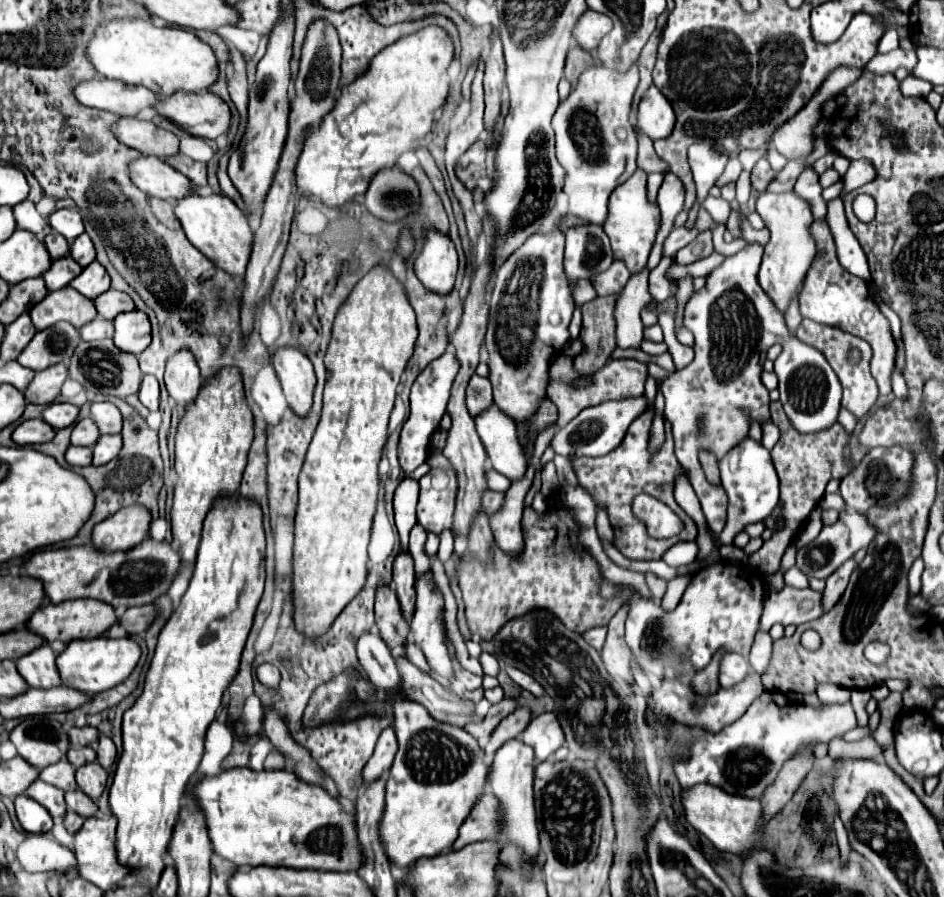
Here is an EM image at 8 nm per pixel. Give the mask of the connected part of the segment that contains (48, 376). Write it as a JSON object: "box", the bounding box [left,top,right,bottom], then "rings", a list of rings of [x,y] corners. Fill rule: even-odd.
{"box":[25,364,69,404],"rings":[[[55,364],[43,372],[37,372],[25,390],[25,400],[31,404],[51,404],[61,394],[61,386],[67,376],[69,370],[65,364]]]}

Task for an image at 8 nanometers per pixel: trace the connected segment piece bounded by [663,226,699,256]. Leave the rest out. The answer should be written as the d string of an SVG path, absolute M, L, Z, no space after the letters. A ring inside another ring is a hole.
M685 226L683 228L673 228L669 232L669 236L665 238L665 242L663 242L663 256L677 254L677 250L681 250L683 246L687 246L697 234L699 232L695 228L691 228L691 230L687 230Z

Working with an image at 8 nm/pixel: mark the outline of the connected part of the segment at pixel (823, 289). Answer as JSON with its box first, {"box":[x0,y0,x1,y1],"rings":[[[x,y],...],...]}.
{"box":[799,220,897,394],"rings":[[[825,220],[813,222],[811,232],[813,232],[813,238],[817,242],[817,248],[823,250],[823,256],[813,262],[813,266],[807,274],[807,282],[805,282],[805,288],[803,288],[801,298],[799,298],[801,316],[811,318],[819,324],[841,328],[843,332],[849,332],[849,334],[859,336],[865,342],[869,342],[871,348],[873,348],[871,374],[877,380],[879,392],[889,394],[891,392],[891,374],[893,374],[893,368],[895,368],[895,354],[897,354],[897,346],[895,346],[895,340],[891,336],[889,320],[881,314],[879,306],[871,298],[867,282],[859,276],[849,274],[839,264],[837,254],[835,254],[835,242],[833,242],[833,236],[831,236],[831,230],[829,230],[827,222]]]}

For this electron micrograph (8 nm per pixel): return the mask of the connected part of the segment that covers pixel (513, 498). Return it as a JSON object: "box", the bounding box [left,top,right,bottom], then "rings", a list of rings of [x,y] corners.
{"box":[489,466,535,556],"rings":[[[529,466],[527,474],[521,480],[513,482],[511,488],[507,490],[501,510],[489,518],[495,542],[511,556],[519,554],[523,548],[523,536],[521,536],[519,522],[521,522],[521,514],[523,514],[523,502],[531,488],[533,476],[535,476],[535,468]]]}

